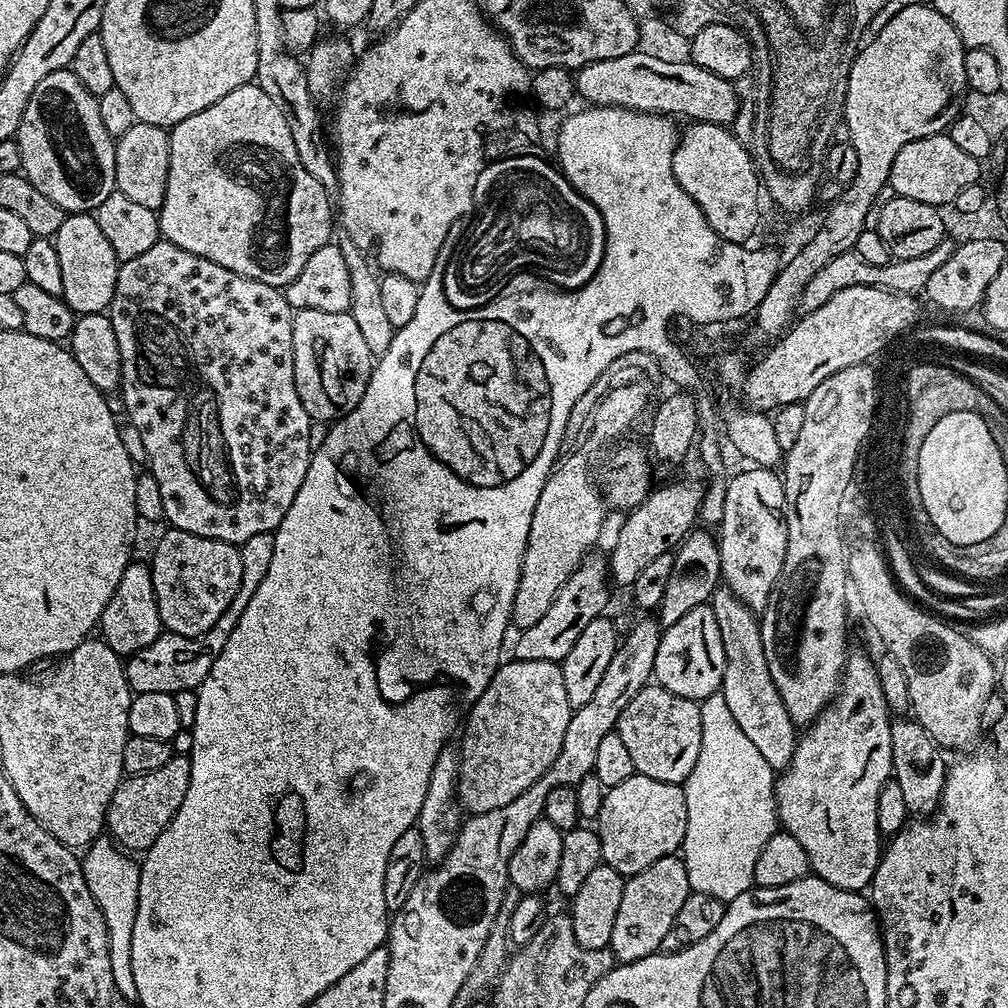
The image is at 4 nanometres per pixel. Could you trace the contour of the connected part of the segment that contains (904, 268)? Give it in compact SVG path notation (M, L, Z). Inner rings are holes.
M946 238L938 242L938 246L930 250L930 254L922 254L909 260L893 258L886 266L870 266L870 262L862 262L862 258L858 258L855 250L838 254L838 258L830 258L830 262L826 262L826 266L822 266L822 270L818 270L818 274L814 274L810 282L806 282L806 290L802 290L799 311L805 313L818 310L818 306L830 302L830 298L834 298L838 290L846 290L846 286L874 286L889 288L892 292L919 293L926 286L930 274L934 274L934 270L938 270L938 266L942 266L942 262L950 258L953 247L953 241Z

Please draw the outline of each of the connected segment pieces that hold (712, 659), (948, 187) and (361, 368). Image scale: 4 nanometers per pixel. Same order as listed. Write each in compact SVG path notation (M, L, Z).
M711 603L694 606L694 610L674 622L674 626L661 631L658 654L654 654L654 680L682 698L699 702L719 693L725 662L722 633L718 630Z
M948 135L927 136L906 142L906 146L898 150L888 186L893 188L895 195L914 198L914 202L926 202L933 206L951 205L961 190L981 179L980 168L981 161L970 158L970 154L962 151Z
M299 309L292 317L294 382L313 421L335 422L358 406L372 376L374 357L354 318L347 312Z

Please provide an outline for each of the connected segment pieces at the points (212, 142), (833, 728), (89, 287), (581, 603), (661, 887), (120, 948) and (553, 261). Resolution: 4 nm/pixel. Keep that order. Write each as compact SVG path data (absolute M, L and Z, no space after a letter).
M253 82L238 86L238 90L230 90L226 98L218 98L214 106L206 106L206 110L198 110L198 114L190 114L190 118L182 118L182 122L172 125L168 132L170 142L170 162L166 178L166 194L162 206L158 210L160 218L160 235L174 246L182 246L182 250L190 250L190 254L198 254L210 262L218 262L218 266L226 266L226 270L234 270L234 274L242 274L246 278L254 278L258 282L266 282L278 289L287 288L298 274L302 274L302 266L310 259L310 254L333 239L332 220L334 224L334 204L326 194L326 190L302 166L302 158L298 158L298 146L294 146L294 134L290 134L290 125L286 122L286 114L278 110L278 106Z
M849 651L839 692L828 707L822 709L816 719L799 733L790 762L776 776L779 827L798 838L802 850L806 850L809 869L835 888L863 893L871 885L880 861L882 837L878 830L878 794L882 794L886 781L892 779L892 722L886 698L882 698L882 686L878 682L873 657L864 652Z
M74 212L65 215L62 226L58 226L54 243L58 250L58 263L62 265L62 290L64 301L77 314L104 312L112 305L114 286L118 282L121 261L114 254L114 246L98 227L95 215Z
M597 554L585 557L578 570L566 580L566 585L558 592L558 597L546 610L541 621L530 628L521 629L515 644L513 657L520 661L554 661L559 663L570 652L578 636L586 628L587 623L605 613L610 589L610 569L607 559Z
M679 855L658 858L651 866L646 866L638 874L627 877L622 890L622 902L618 906L618 918L614 918L614 934L611 949L615 959L621 964L629 964L660 952L662 938L674 926L682 902L689 894L686 866Z
M97 838L83 849L80 869L84 871L86 886L106 918L108 945L110 946L110 970L114 974L114 984L124 997L136 1000L138 986L134 986L134 970L130 967L130 938L134 938L134 918L138 910L138 882L140 864L111 838Z
M540 154L506 156L503 160L494 160L485 164L483 170L478 174L478 182L474 186L474 200L478 205L478 212L480 208L480 217L473 222L472 229L468 232L468 237L453 250L452 257L448 260L448 265L444 269L442 268L444 293L450 302L450 306L455 308L482 308L484 304L488 304L491 300L501 295L502 287L500 288L500 283L503 282L504 276L510 275L511 272L537 272L540 275L537 277L543 278L547 283L558 288L571 290L581 288L598 270L598 266L602 262L602 254L604 253L604 220L600 216L600 211L584 196L581 196L579 192L575 192L572 189L571 182L564 177L564 173L560 171L559 167L552 165L551 168L540 157Z

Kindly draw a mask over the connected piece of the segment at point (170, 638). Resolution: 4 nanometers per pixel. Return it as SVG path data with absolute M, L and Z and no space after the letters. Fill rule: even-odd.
M267 532L254 534L254 538L246 538L246 542L239 545L242 558L242 582L238 586L238 594L234 594L230 606L226 606L222 618L214 622L210 631L201 636L183 636L164 630L148 648L138 650L137 653L127 657L124 673L128 679L128 687L133 693L170 692L175 694L182 690L199 688L206 674L210 674L218 654L222 654L222 646L226 646L226 638L230 638L242 610L246 610L250 598L254 598L254 590L258 590L262 578L266 578L266 570L270 570L270 562L274 555L275 541L275 535Z

